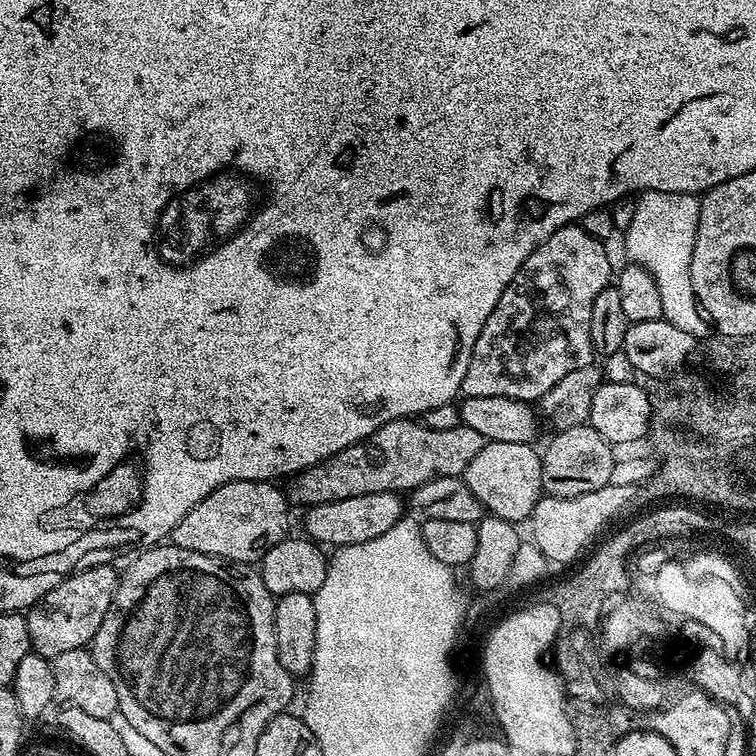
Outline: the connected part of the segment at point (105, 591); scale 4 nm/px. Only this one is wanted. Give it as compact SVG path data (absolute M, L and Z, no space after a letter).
M111 563L99 564L93 568L84 568L75 572L72 576L66 576L54 590L50 590L38 603L27 609L26 619L30 630L31 651L51 662L58 654L66 654L66 650L78 650L88 648L92 640L98 634L98 626L102 626L102 618L106 618L106 610L110 610L110 602L116 593L116 587L120 581L117 569L112 569Z

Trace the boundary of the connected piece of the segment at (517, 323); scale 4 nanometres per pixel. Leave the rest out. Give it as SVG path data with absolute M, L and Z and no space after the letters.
M579 223L559 228L542 246L538 246L522 262L518 274L502 290L498 306L486 318L478 342L470 354L470 366L466 366L466 378L462 378L461 393L464 396L505 396L515 400L539 401L541 396L561 378L566 378L578 366L593 363L594 353L590 342L590 309L594 298L603 288L609 287L614 276L612 260L608 257L605 241L592 237Z

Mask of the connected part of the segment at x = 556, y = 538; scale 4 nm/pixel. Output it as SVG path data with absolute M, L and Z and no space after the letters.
M607 484L602 490L590 490L590 494L578 494L578 498L558 498L547 494L541 495L530 517L532 534L530 540L535 543L542 554L553 564L568 564L571 560L579 561L582 553L589 547L593 529L608 516L617 516L629 507L634 488L630 485L616 486Z

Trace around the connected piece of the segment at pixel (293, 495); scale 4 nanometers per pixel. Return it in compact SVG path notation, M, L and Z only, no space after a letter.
M416 418L391 420L363 442L346 446L346 450L296 473L287 481L286 495L289 505L311 506L338 502L342 498L358 498L358 494L408 494L434 478L463 477L466 466L474 462L485 443L478 430L463 426L454 430L430 430L430 426Z

